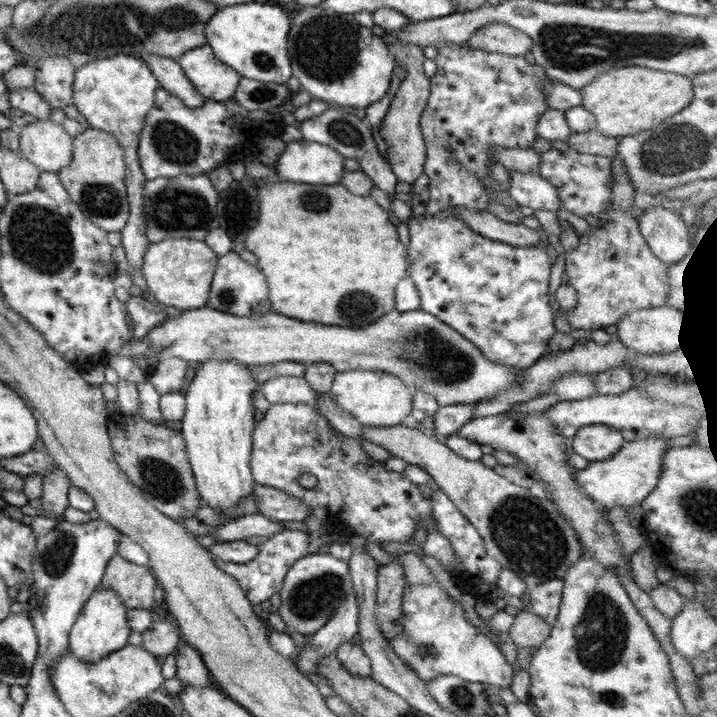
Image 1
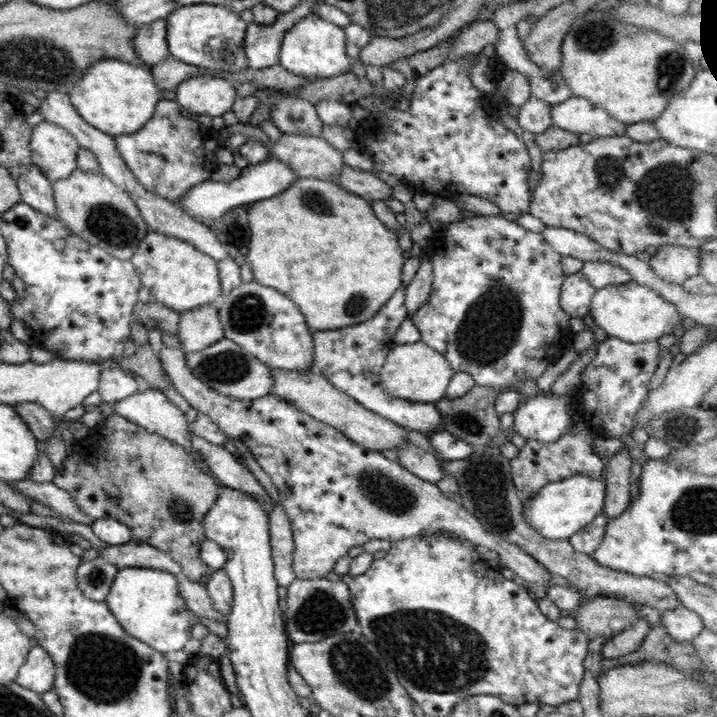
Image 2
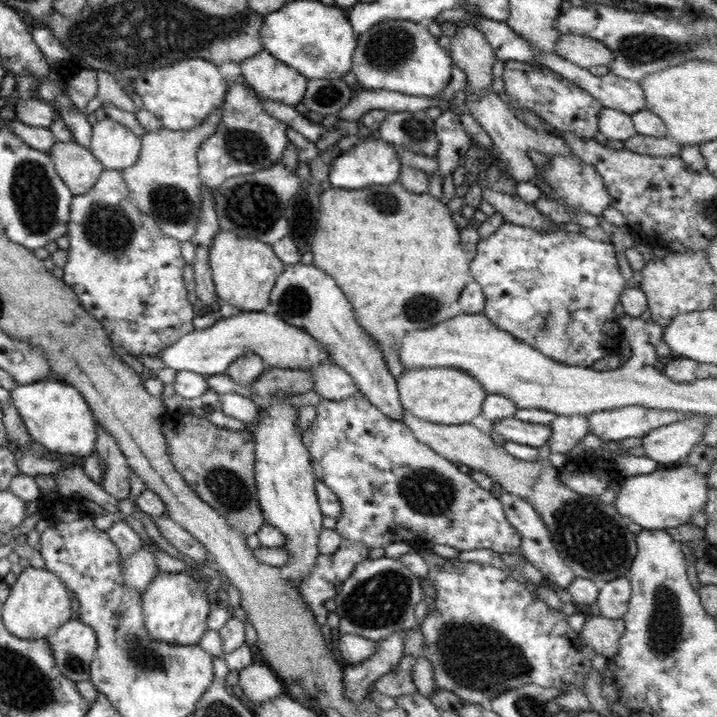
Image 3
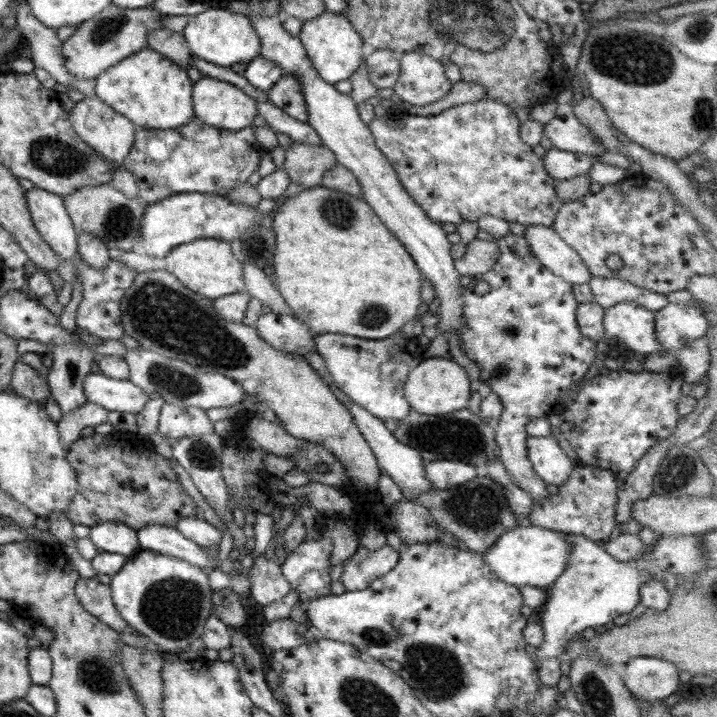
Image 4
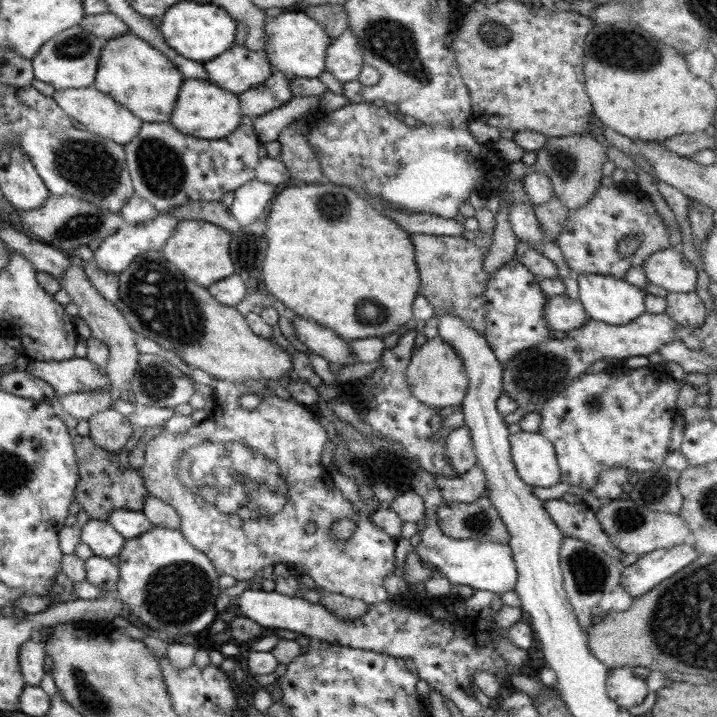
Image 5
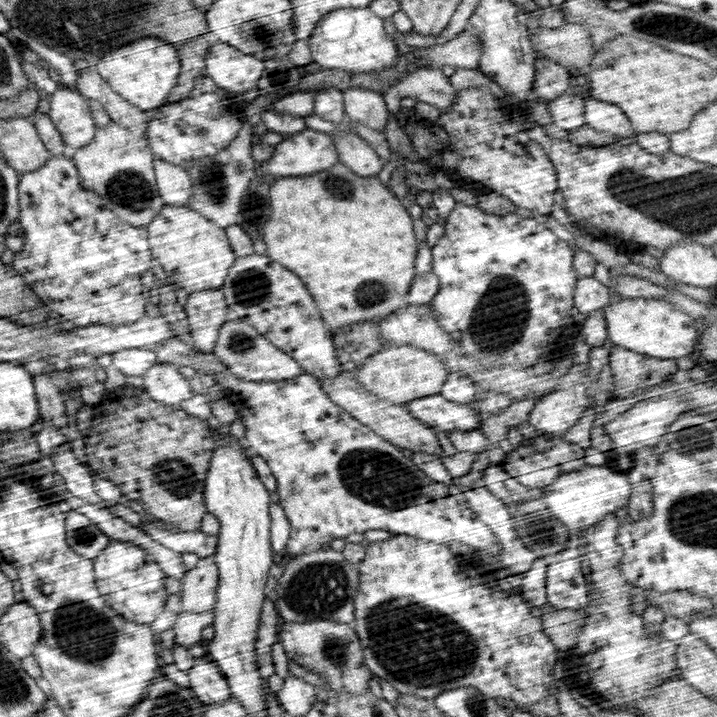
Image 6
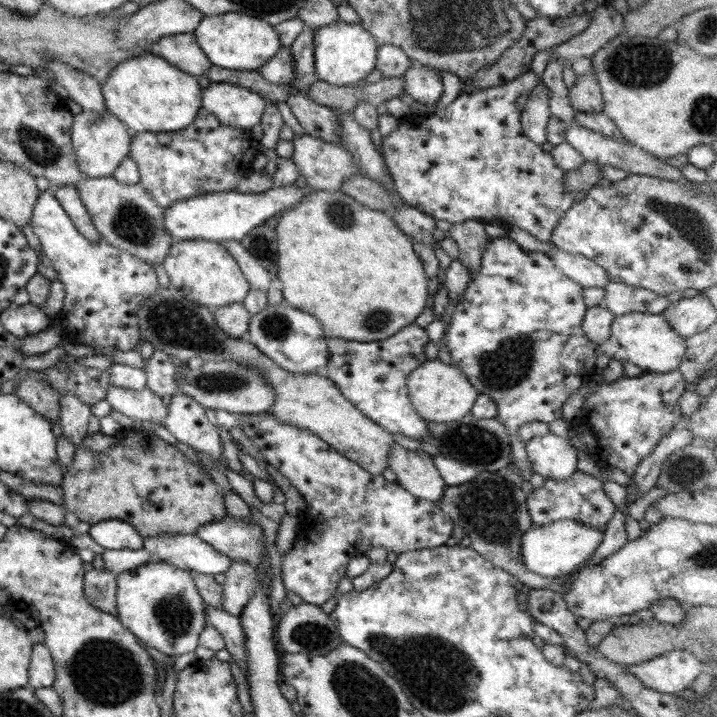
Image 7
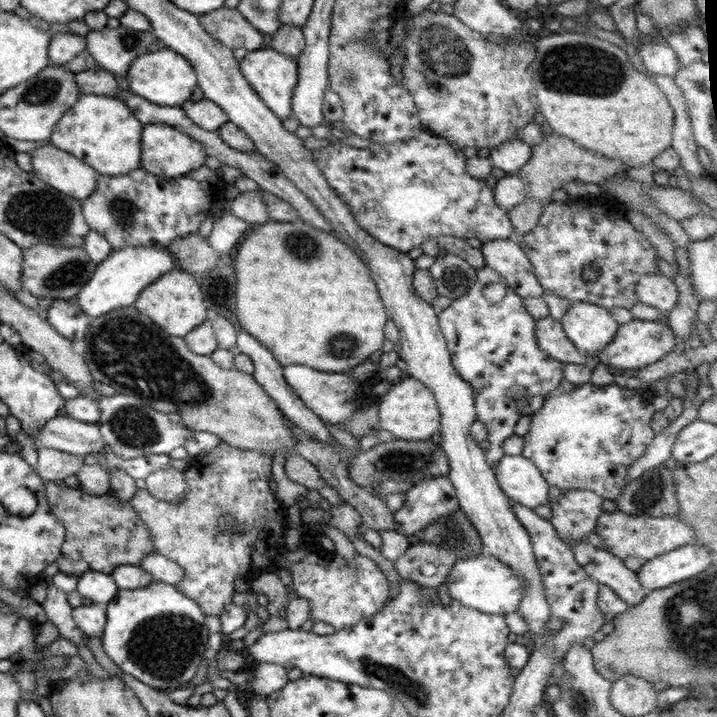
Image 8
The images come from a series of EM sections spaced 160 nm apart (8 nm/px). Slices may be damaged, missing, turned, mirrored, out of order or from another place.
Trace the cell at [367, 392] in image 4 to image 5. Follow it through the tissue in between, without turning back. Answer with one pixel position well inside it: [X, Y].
[318, 339]

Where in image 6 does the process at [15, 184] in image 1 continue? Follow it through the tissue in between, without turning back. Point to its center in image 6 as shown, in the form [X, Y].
[15, 140]

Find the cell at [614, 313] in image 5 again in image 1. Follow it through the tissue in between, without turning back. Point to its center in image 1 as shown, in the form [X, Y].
[643, 331]

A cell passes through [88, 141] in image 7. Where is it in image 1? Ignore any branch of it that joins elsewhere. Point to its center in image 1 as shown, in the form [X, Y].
[47, 145]

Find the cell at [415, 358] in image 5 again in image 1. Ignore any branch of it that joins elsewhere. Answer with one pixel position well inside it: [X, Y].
[374, 399]

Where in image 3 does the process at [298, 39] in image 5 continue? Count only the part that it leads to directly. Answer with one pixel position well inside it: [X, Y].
[397, 56]

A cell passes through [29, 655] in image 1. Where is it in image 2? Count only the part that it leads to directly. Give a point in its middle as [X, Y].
[37, 675]

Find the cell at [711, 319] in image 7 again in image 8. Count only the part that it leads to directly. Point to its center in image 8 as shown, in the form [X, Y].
[638, 344]

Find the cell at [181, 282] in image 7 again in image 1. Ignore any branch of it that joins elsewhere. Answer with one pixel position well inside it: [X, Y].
[177, 273]

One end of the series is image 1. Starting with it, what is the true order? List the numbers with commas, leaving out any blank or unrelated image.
1, 3, 6, 2, 7, 4, 8, 5

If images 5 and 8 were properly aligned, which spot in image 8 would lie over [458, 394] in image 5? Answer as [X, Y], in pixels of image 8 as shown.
[434, 421]

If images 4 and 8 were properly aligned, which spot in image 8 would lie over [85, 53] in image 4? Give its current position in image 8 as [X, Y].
[39, 105]

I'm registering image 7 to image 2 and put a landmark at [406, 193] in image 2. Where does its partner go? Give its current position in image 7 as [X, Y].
[439, 215]

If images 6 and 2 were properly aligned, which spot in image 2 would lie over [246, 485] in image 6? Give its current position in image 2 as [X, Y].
[254, 509]

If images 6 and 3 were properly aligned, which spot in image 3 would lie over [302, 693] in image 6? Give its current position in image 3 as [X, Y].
[357, 707]

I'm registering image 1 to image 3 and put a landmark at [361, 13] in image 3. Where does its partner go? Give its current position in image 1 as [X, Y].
[291, 10]

